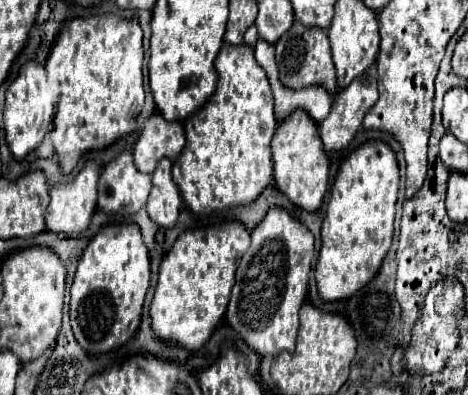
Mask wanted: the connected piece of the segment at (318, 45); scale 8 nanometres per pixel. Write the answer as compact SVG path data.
M294 23L286 35L274 45L276 47L276 63L280 69L280 81L288 89L302 89L310 85L326 87L330 95L336 97L338 85L336 85L336 71L330 57L330 43L324 29L304 29L300 23Z

